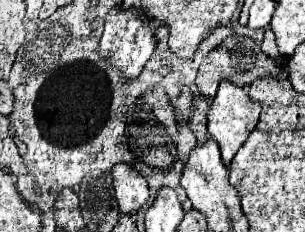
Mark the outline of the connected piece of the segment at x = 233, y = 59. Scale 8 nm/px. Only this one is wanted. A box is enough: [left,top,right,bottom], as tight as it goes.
[196,35,288,99]

